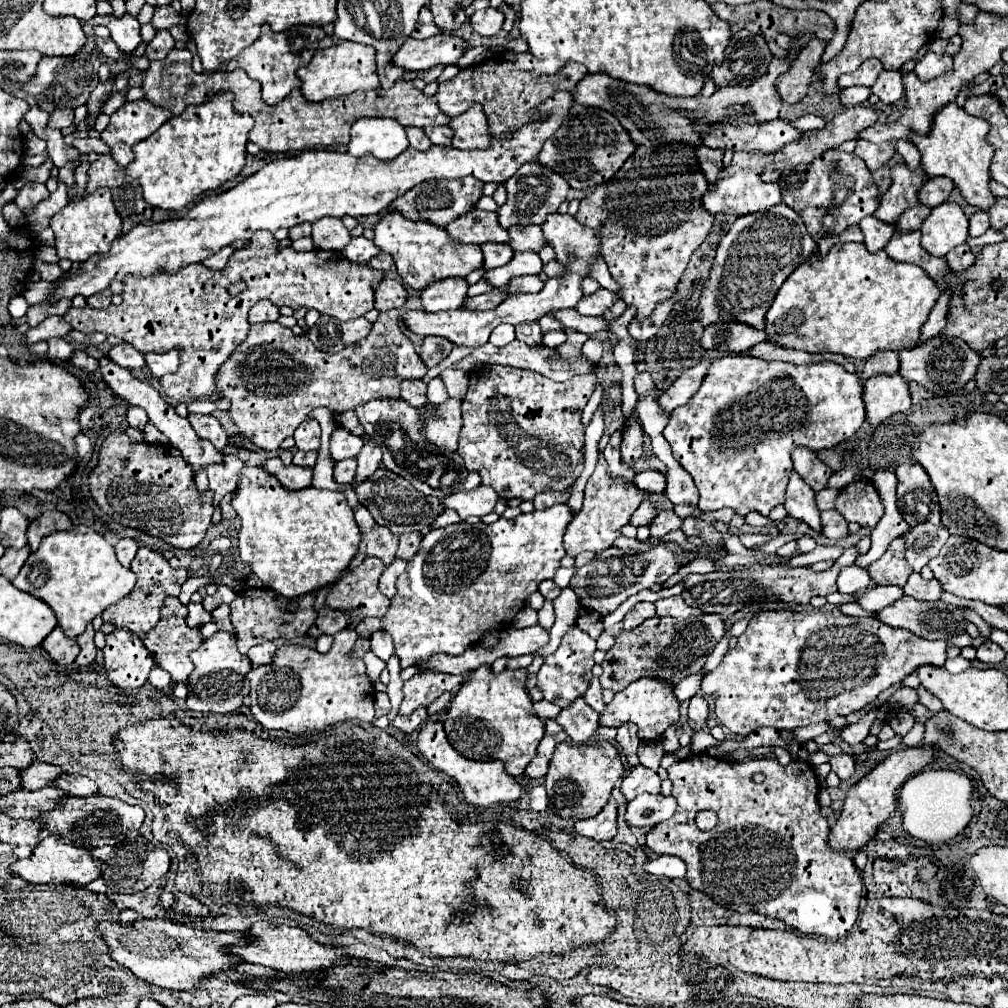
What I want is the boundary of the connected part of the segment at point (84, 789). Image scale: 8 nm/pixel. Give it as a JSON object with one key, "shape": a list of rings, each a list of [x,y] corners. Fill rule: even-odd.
{"shape":[[[60,775],[54,781],[54,787],[62,789],[70,797],[90,797],[96,793],[94,781],[90,781],[88,777],[82,777],[82,775]]]}

